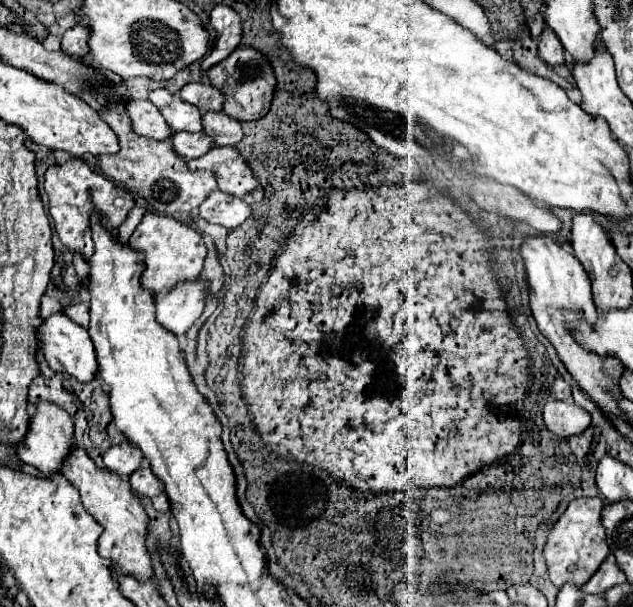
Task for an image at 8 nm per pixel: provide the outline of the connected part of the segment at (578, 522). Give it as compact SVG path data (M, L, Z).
M580 497L570 501L568 509L560 515L556 525L552 527L548 535L548 543L544 547L544 557L548 565L550 581L556 587L562 587L564 583L576 583L582 587L600 567L600 563L610 553L604 527L600 523L600 513L604 509L602 497Z

